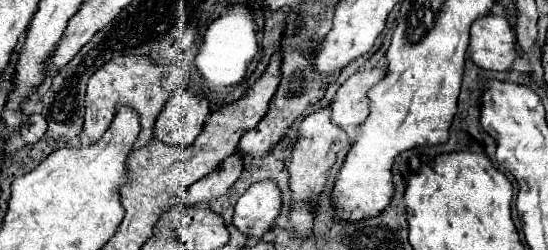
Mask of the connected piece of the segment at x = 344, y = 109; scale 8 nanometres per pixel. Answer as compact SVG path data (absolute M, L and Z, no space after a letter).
M373 68L373 70L355 72L351 78L347 78L339 86L333 100L329 102L331 112L333 112L331 114L333 124L337 124L339 128L361 124L367 118L367 112L369 112L367 92L383 76L385 76L385 70Z

